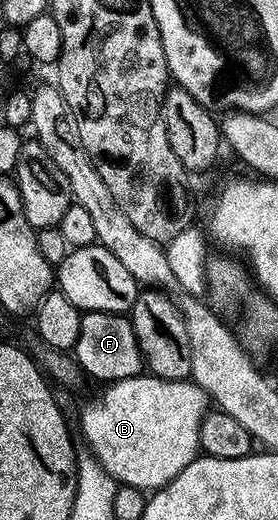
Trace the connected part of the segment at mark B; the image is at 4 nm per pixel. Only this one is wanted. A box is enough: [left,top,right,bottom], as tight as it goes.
[79,375,209,491]

